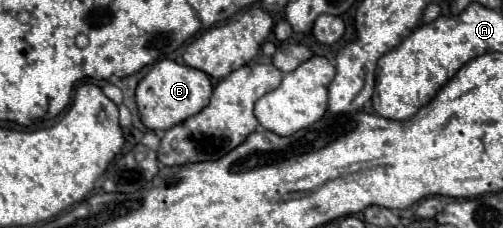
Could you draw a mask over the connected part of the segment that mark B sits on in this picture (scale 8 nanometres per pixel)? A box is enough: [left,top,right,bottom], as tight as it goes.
[137,58,213,130]

